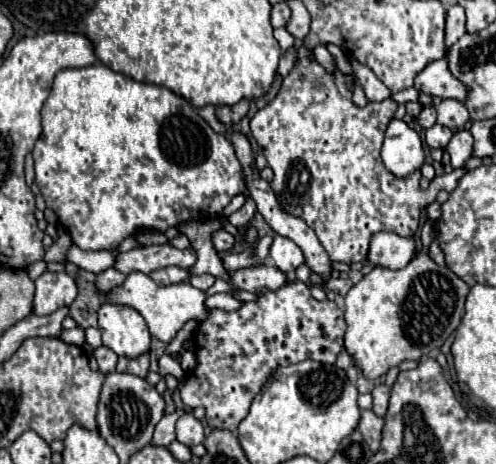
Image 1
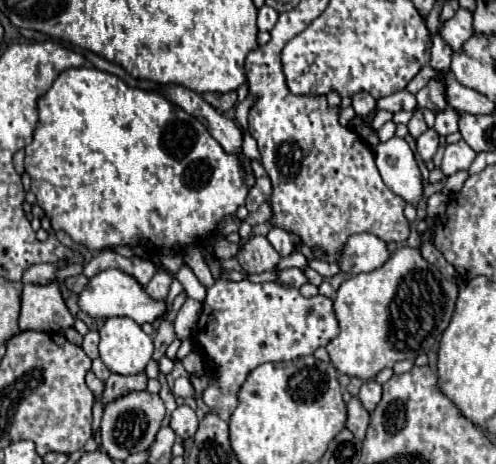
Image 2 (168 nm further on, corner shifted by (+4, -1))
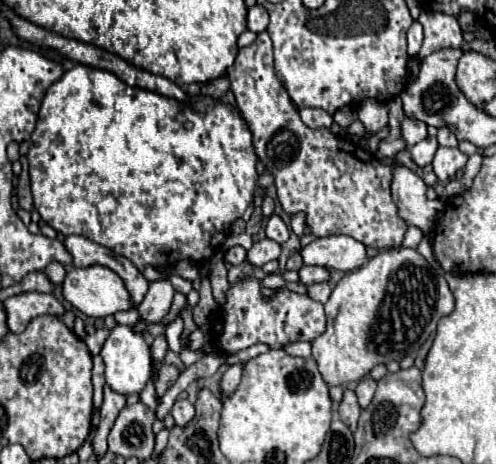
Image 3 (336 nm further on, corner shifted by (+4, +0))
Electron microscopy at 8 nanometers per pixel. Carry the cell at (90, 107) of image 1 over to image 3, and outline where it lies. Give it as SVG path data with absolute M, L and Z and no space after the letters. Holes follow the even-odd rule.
M75 65L71 71L67 71L59 81L55 81L47 89L45 99L43 99L41 109L39 109L37 127L29 139L27 159L29 159L31 193L33 193L35 209L39 211L41 219L63 235L71 235L71 233L83 235L99 245L109 247L117 255L123 255L129 261L133 261L139 271L143 271L145 265L173 267L181 259L189 259L195 263L207 261L213 253L217 253L217 249L221 247L221 243L229 235L231 223L235 219L239 219L245 213L245 209L251 205L253 191L255 191L257 177L259 177L257 169L255 169L257 155L253 151L251 133L247 129L245 119L239 115L239 111L235 107L225 105L225 103L211 99L211 97L195 97L195 109L193 109L189 105L177 103L175 99L163 97L159 93L129 87L121 79L117 79L113 73L109 73L105 69L93 69L87 65Z

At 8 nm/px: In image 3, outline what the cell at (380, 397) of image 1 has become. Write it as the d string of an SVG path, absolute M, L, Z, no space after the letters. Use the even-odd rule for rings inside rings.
M365 377L365 379L359 381L355 393L357 393L357 397L359 397L359 405L361 405L363 409L371 403L371 399L373 399L373 395L375 395L375 389L377 389L377 381L375 381L375 379Z

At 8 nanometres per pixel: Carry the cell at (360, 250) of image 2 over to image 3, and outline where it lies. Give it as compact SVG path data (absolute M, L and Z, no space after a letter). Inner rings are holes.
M329 235L311 241L301 249L301 257L305 265L355 271L367 261L367 247L349 235Z

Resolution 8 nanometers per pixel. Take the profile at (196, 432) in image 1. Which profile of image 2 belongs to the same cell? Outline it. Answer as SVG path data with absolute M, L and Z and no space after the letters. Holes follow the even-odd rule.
M187 404L177 406L175 412L171 414L171 428L179 438L191 438L197 432L197 426L199 426L197 414Z

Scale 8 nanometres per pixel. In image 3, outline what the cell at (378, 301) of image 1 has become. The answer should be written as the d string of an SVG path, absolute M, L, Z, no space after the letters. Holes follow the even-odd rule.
M393 247L371 257L363 267L347 273L333 289L329 301L325 303L327 331L319 335L313 345L313 359L327 385L345 385L349 381L359 381L375 365L387 365L391 361L401 361L407 355L415 355L419 347L437 331L441 317L453 311L453 293L447 287L445 277L435 273L435 269L419 255L415 249Z

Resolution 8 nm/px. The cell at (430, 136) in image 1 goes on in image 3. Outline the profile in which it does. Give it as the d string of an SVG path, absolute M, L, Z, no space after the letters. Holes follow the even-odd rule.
M425 137L425 141L419 141L417 145L411 147L411 159L413 159L419 167L425 167L427 163L433 161L437 147L439 147L439 145L437 145L437 139L435 139L435 137Z

